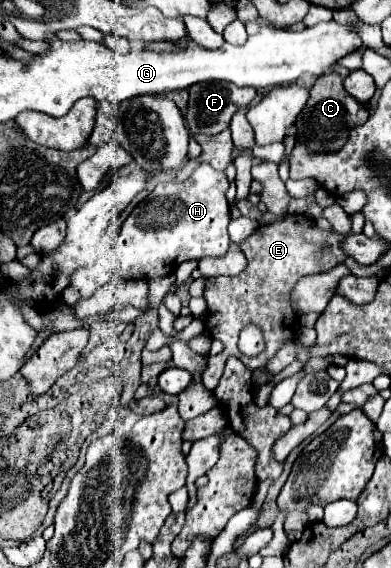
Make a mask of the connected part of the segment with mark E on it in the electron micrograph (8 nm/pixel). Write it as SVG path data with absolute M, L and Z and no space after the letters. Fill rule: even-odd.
M293 214L283 220L277 220L273 224L261 224L243 244L241 250L247 258L247 268L233 278L207 278L205 284L205 300L209 310L207 330L211 338L217 338L223 342L223 352L217 356L209 356L207 366L203 370L203 384L207 390L215 390L225 360L229 356L237 356L241 362L245 362L251 370L257 370L263 366L279 348L281 342L289 338L299 336L299 318L293 316L293 310L289 310L289 290L295 286L295 282L301 276L315 274L315 272L328 272L335 266L344 262L347 255L341 250L341 242L345 235L337 232L323 232L315 226L313 220ZM255 324L261 328L265 338L265 350L253 358L245 356L237 348L239 334L243 326Z

